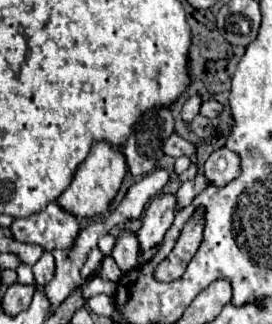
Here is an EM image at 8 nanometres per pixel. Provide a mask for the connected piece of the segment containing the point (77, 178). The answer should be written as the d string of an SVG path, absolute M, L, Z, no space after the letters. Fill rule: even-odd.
M96 143L86 157L86 161L78 167L70 187L58 197L58 205L64 207L64 211L80 217L80 219L90 219L94 215L106 213L112 199L116 197L122 181L126 177L126 159L120 151L114 151L108 143Z

